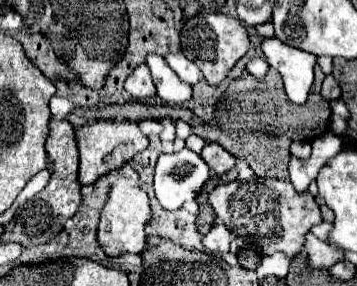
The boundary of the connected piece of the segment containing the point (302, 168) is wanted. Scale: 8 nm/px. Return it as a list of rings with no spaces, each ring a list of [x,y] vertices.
[[[296,157],[290,159],[290,181],[298,193],[308,191],[308,185],[316,179],[318,171],[320,171],[320,167],[314,161],[306,163],[306,161],[296,159]]]

